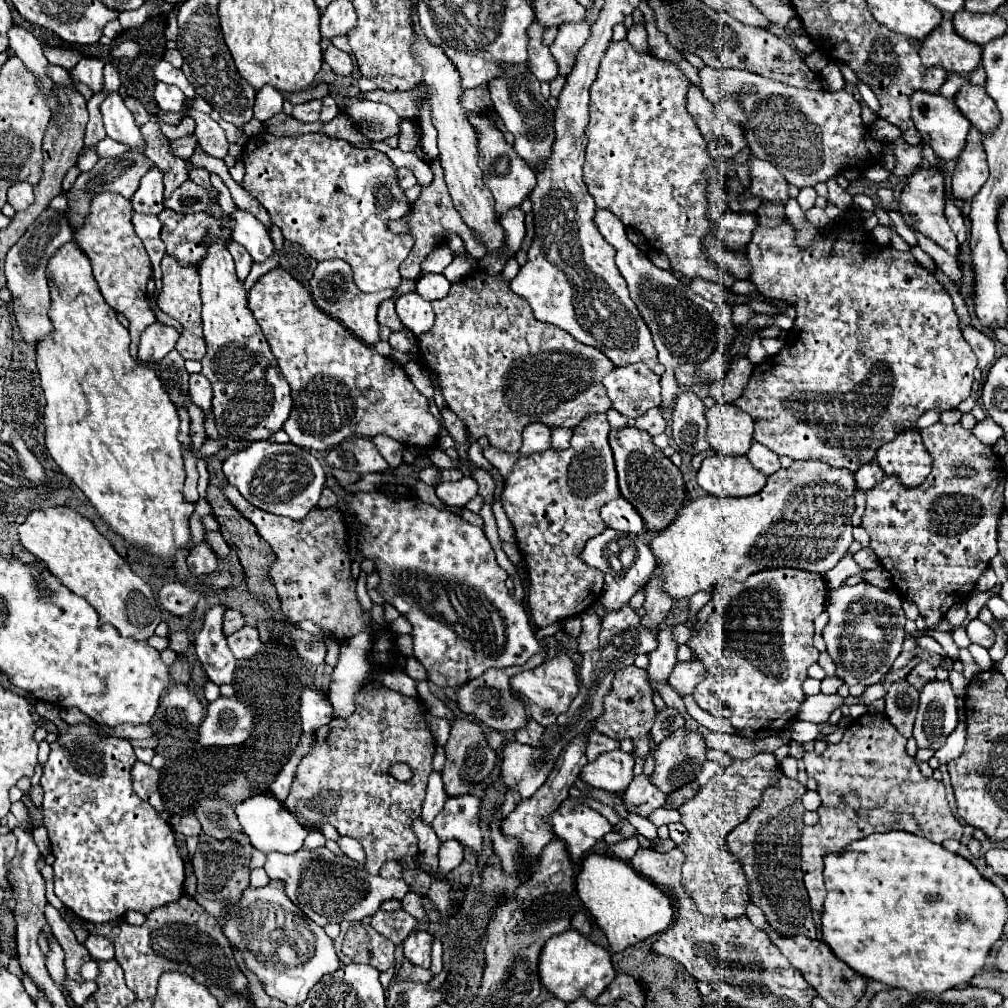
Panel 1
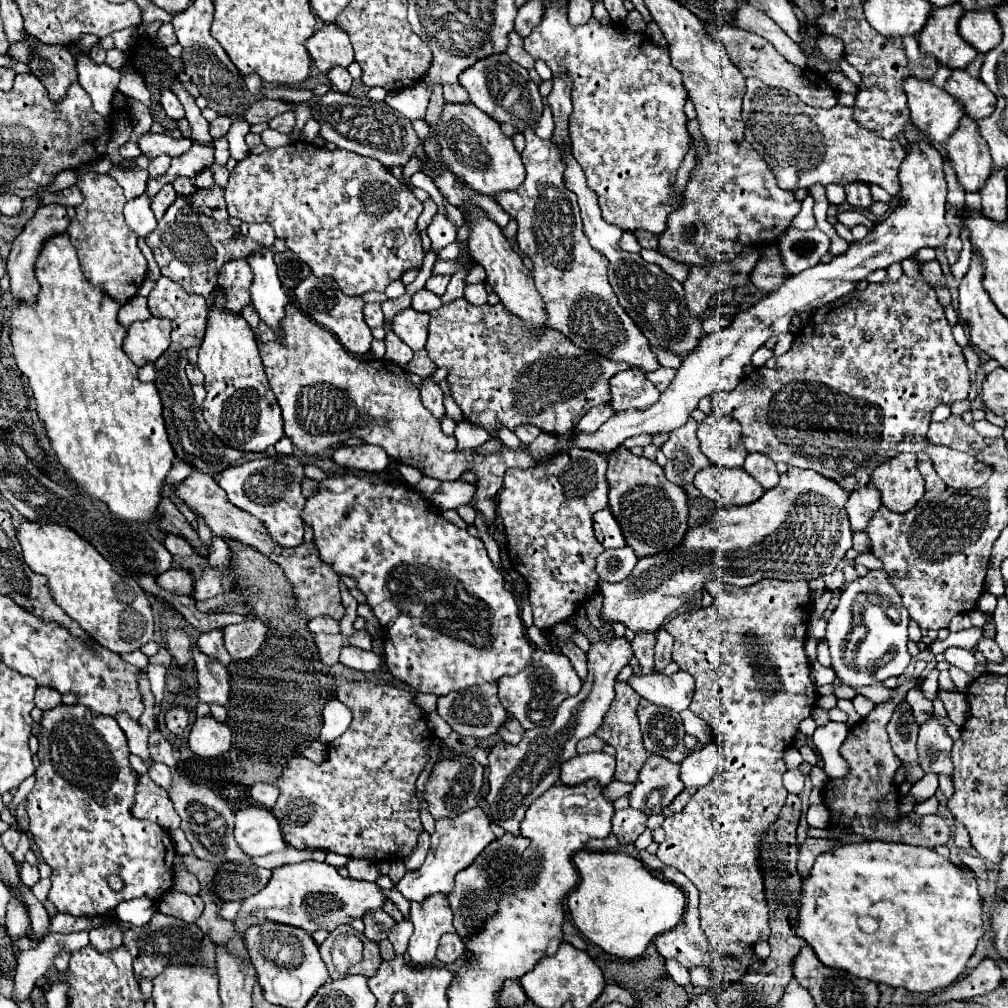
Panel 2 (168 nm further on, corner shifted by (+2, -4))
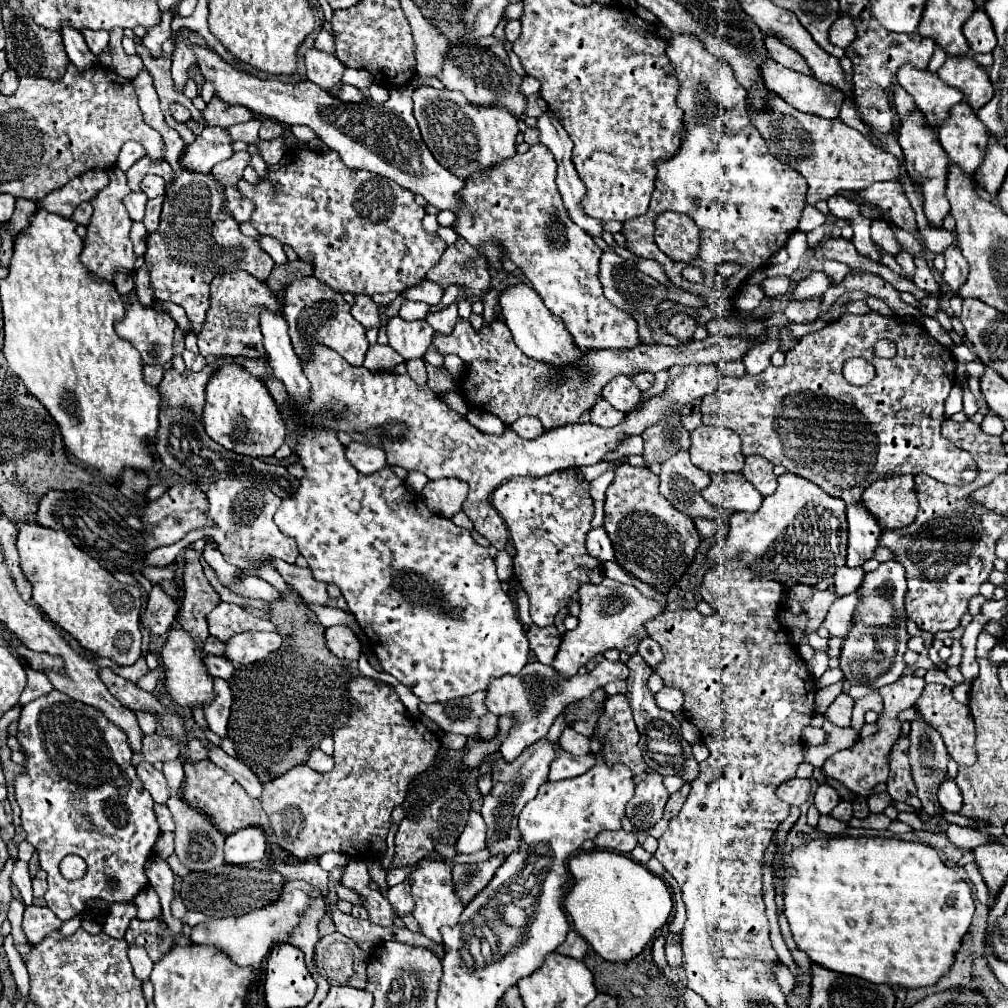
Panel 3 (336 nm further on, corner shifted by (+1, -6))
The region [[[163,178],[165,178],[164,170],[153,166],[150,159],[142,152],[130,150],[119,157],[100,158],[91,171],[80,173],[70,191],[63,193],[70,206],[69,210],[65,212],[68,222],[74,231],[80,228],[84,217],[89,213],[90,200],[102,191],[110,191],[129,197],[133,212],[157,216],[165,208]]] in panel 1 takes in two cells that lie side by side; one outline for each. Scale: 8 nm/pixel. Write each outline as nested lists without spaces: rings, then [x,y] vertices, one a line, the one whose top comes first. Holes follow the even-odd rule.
[[[130,150],[119,157],[100,158],[91,171],[80,173],[72,189],[67,193],[63,193],[68,199],[70,206],[65,214],[73,230],[75,231],[77,228],[80,228],[80,224],[84,222],[84,217],[89,213],[90,200],[94,195],[102,191],[110,191],[125,197],[131,197],[138,189],[140,180],[144,177],[144,174],[151,169],[151,166],[153,166],[153,164],[150,159],[146,157],[146,154]]]
[[[151,166],[140,180],[138,189],[129,197],[133,212],[143,215],[157,216],[165,208],[163,203],[163,178],[165,172],[162,168]]]

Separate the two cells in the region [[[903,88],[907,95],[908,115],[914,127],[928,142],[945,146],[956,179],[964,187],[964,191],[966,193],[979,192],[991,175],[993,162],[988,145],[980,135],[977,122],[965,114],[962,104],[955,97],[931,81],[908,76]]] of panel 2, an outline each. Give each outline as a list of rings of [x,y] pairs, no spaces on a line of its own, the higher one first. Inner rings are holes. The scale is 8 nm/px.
[[[908,76],[903,84],[907,95],[907,110],[914,127],[922,133],[925,140],[935,145],[944,145],[960,126],[960,119],[965,112],[960,102],[952,97],[943,88],[934,85],[931,81],[924,81],[914,76]]]
[[[964,115],[960,126],[944,144],[958,183],[966,193],[980,191],[991,175],[992,156],[974,119]]]

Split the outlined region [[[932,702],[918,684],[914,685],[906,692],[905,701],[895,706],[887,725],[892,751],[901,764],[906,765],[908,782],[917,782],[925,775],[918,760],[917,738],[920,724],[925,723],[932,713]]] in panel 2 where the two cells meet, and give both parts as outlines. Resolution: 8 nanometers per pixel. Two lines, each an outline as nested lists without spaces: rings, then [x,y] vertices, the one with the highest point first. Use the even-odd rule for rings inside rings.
[[[918,684],[909,688],[909,691],[905,694],[905,700],[908,701],[909,706],[912,708],[912,712],[918,726],[925,723],[932,713],[933,701],[930,701],[930,698],[927,698],[927,696],[924,695],[924,691],[922,691]]]
[[[908,701],[899,702],[888,722],[887,734],[892,751],[900,759],[901,764],[906,765],[907,781],[912,783],[925,775],[917,755],[918,732],[919,726]]]

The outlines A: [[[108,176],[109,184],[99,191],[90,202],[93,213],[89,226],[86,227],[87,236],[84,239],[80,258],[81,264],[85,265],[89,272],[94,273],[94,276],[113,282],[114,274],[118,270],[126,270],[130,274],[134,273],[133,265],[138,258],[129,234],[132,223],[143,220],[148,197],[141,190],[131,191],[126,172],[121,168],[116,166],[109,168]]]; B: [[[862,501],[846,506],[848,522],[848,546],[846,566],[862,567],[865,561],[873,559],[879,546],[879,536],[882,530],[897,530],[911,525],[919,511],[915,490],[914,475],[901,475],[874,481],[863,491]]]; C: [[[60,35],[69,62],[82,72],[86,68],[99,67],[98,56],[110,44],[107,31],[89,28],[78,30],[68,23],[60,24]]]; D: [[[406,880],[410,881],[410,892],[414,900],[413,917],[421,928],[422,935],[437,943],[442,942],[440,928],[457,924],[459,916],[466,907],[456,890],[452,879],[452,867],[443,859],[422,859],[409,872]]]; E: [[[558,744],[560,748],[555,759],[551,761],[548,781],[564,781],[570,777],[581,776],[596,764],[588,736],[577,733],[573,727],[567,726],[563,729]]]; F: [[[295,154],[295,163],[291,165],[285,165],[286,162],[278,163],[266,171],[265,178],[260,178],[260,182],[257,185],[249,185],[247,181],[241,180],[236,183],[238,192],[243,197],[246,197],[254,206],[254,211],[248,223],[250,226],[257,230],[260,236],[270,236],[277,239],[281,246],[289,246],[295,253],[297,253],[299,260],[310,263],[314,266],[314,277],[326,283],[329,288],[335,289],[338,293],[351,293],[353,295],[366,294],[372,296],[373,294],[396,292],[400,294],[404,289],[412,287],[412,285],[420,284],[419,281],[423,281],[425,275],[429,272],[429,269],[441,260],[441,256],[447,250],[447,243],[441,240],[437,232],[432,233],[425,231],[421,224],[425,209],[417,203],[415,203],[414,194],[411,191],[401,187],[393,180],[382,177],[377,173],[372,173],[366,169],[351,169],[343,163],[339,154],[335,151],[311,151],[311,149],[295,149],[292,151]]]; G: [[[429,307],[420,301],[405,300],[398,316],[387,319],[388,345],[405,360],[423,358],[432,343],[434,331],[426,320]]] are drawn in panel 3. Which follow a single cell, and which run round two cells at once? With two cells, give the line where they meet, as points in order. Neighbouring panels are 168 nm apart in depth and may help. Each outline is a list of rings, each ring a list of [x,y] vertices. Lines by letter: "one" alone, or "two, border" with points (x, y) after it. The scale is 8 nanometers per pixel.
A: two, border (130, 190), (123, 197), (122, 204), (134, 221)
B: two, border (860, 501), (876, 520), (881, 530)
C: two, border (80, 30), (79, 32), (84, 42), (97, 56)
D: one
E: two, border (559, 748), (563, 748), (574, 755), (591, 754)
F: one
G: two, border (398, 316), (405, 320), (425, 320)

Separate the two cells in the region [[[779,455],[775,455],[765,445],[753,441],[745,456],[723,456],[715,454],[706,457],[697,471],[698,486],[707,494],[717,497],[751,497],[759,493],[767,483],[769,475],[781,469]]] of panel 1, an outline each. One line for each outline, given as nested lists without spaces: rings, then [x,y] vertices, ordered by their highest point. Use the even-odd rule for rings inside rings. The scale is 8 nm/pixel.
[[[753,441],[745,456],[758,469],[758,472],[767,478],[781,469],[779,455],[775,455],[768,447],[757,443],[757,441]]]
[[[746,456],[706,457],[697,471],[698,486],[717,497],[751,497],[767,483],[767,477],[748,461]]]

